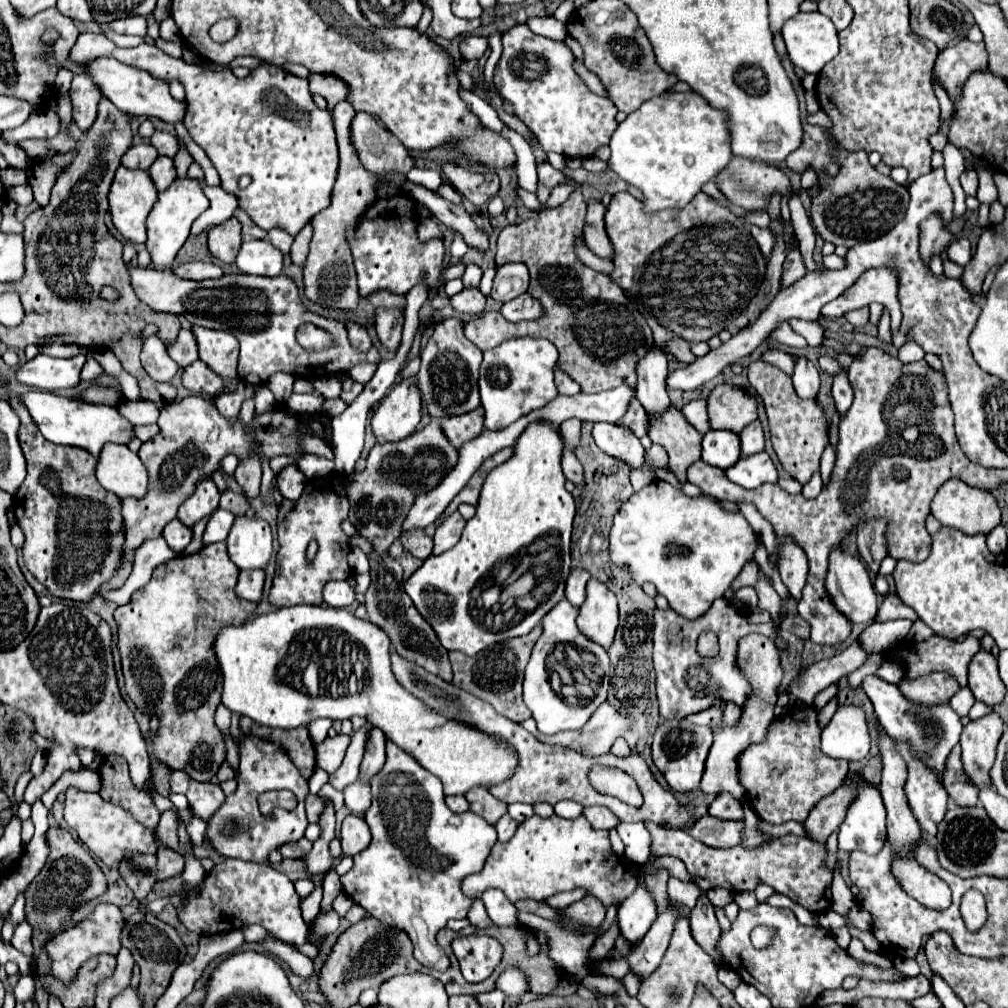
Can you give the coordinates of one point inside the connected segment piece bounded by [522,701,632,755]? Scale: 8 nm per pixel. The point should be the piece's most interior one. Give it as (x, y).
(596, 737)

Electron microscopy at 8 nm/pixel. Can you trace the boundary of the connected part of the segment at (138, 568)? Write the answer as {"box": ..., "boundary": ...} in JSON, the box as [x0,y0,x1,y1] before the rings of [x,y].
{"box":[99,537,178,605],"boundary":[[[154,537],[154,539],[148,539],[144,541],[138,549],[136,549],[136,555],[134,555],[134,569],[130,573],[130,577],[126,579],[122,589],[114,591],[99,591],[100,596],[104,599],[113,601],[118,605],[126,605],[130,601],[130,595],[140,589],[142,585],[148,583],[150,575],[152,575],[152,567],[160,565],[160,563],[166,563],[170,559],[178,557],[176,553],[172,553],[172,549],[166,545],[164,537]]]}

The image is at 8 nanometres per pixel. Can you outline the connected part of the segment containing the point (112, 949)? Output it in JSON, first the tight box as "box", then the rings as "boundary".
{"box":[44,903,124,985],"boundary":[[[98,903],[94,911],[84,917],[82,921],[76,921],[66,931],[58,931],[54,937],[50,937],[44,943],[44,949],[48,953],[48,959],[52,963],[52,975],[60,979],[60,983],[68,985],[72,979],[76,979],[76,971],[90,959],[102,953],[118,955],[120,951],[120,929],[124,925],[124,917],[120,909],[112,903]]]}

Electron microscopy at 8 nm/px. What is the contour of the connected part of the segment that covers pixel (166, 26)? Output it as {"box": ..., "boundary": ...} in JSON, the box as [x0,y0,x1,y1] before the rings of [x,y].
{"box":[160,16,180,41],"boundary":[[[171,16],[160,23],[160,37],[168,41],[180,40],[179,29]]]}

